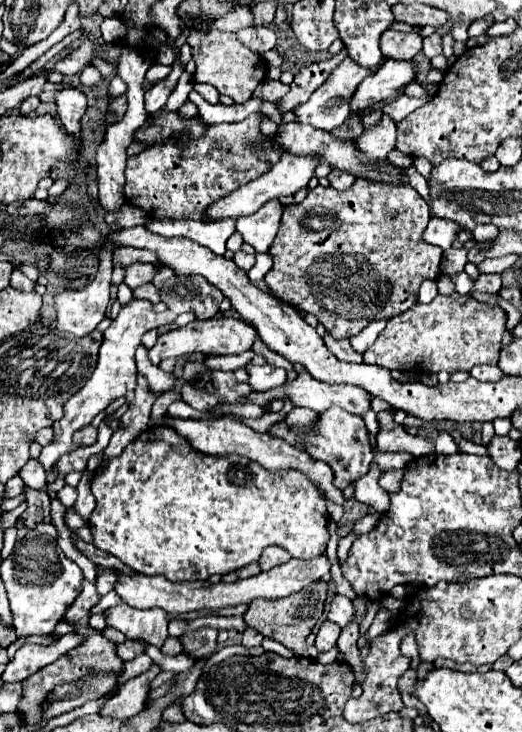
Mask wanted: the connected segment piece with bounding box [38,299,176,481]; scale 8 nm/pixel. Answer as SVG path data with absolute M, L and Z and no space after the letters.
M132 299L128 305L124 305L118 313L118 317L112 321L112 325L104 331L104 343L100 347L100 355L98 355L98 365L92 373L92 377L86 381L86 385L74 393L66 405L64 405L64 417L54 423L54 433L56 433L56 439L46 445L40 453L40 463L44 465L46 473L48 473L48 481L54 481L56 479L56 473L52 471L52 465L58 461L60 455L64 453L70 453L76 449L76 445L72 443L72 435L90 425L92 419L102 411L106 409L108 403L112 403L114 399L118 397L124 397L124 395L132 395L134 393L134 387L136 387L136 379L138 379L138 371L136 371L136 359L134 359L134 353L136 349L140 347L140 337L150 331L150 329L158 329L160 325L166 325L166 323L172 323L176 317L172 317L172 313L156 313L152 309L152 301L148 299Z

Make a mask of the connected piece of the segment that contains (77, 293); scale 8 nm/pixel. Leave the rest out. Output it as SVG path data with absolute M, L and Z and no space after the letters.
M106 243L100 253L100 269L96 277L82 289L68 289L56 297L56 329L64 333L72 333L76 337L84 337L98 327L98 323L106 317L106 307L110 303L110 275L112 275L112 249L116 245Z

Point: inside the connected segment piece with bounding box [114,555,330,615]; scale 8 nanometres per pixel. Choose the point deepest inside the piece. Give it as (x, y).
(143, 592)

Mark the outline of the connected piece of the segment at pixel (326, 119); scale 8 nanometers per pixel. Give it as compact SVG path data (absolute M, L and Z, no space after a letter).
M350 57L344 59L336 71L330 73L330 77L312 93L312 97L298 105L294 109L294 115L296 115L296 121L302 121L302 123L308 123L316 129L326 129L326 131L332 131L336 129L338 125L342 125L346 121L346 117L350 115L350 99L354 97L354 91L358 87L358 83L362 83L364 77L368 77L372 71L364 69L364 67L358 67L358 63L354 63Z

